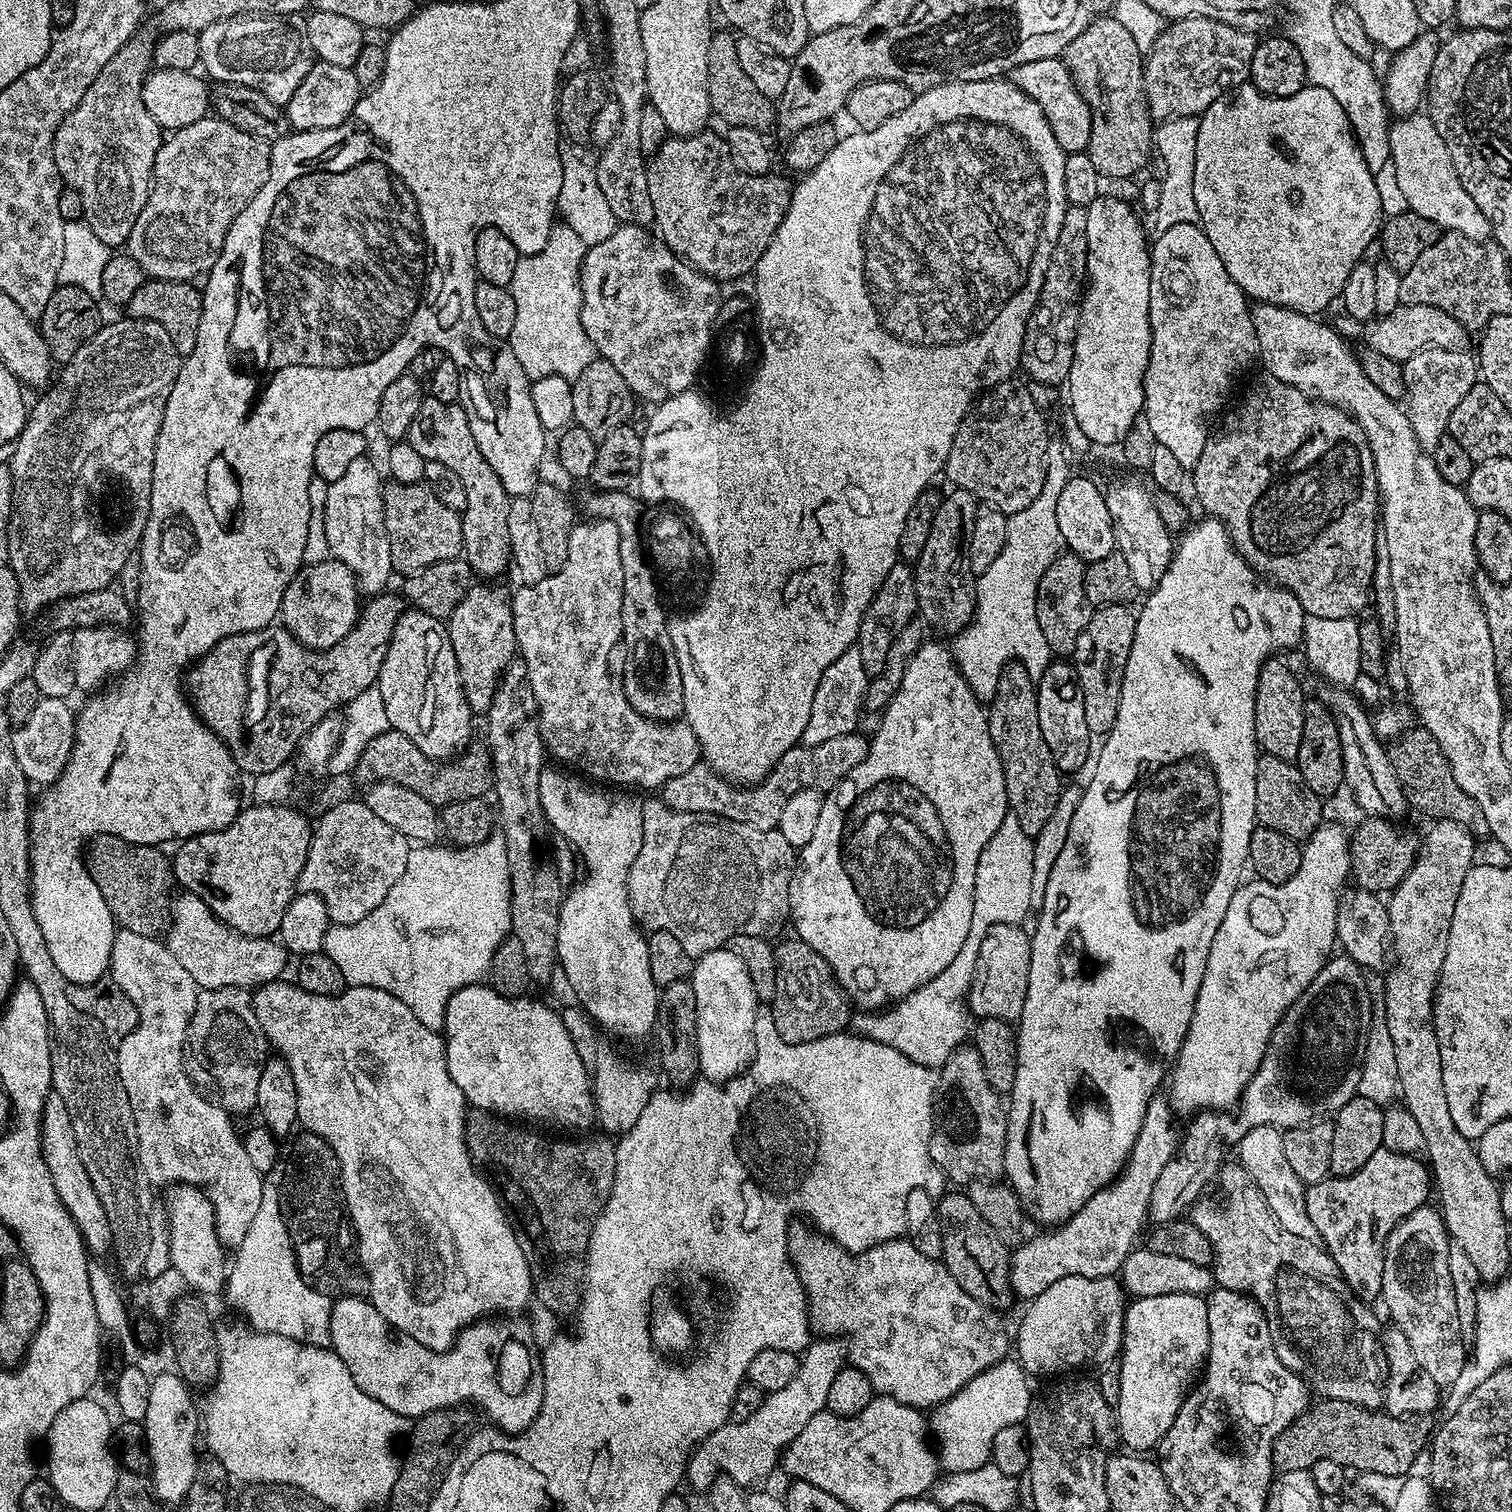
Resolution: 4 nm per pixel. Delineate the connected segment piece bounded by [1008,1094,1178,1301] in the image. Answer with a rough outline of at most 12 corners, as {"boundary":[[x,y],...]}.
{"boundary":[[1153,1095],[1119,1176],[1011,1253],[1033,1300],[1058,1278],[1116,1276],[1176,1155],[1174,1109]]}

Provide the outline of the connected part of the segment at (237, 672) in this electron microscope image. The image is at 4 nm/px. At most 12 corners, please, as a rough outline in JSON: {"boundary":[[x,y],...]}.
{"boundary":[[392,590],[325,652],[283,626],[222,638],[186,673],[241,773],[377,683]]}

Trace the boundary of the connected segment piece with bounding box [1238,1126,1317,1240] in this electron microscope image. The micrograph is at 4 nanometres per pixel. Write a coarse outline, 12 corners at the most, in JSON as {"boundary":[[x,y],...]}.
{"boundary":[[1251,1128],[1238,1145],[1274,1218],[1316,1240],[1306,1185],[1282,1150],[1281,1129]]}

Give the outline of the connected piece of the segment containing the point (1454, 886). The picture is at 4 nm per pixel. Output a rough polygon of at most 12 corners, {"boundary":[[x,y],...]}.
{"boundary":[[1436,820],[1386,900],[1403,1107],[1448,1235],[1503,1280],[1497,1177],[1458,1134],[1432,1006],[1477,841]]}

